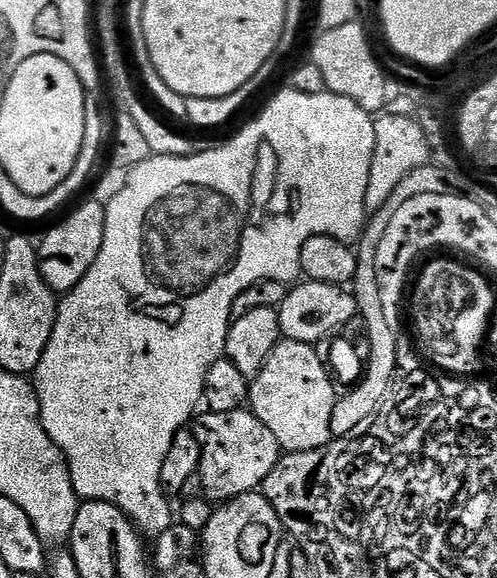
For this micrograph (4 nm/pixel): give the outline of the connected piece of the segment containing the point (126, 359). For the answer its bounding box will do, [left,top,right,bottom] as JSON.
[35,90,376,537]

